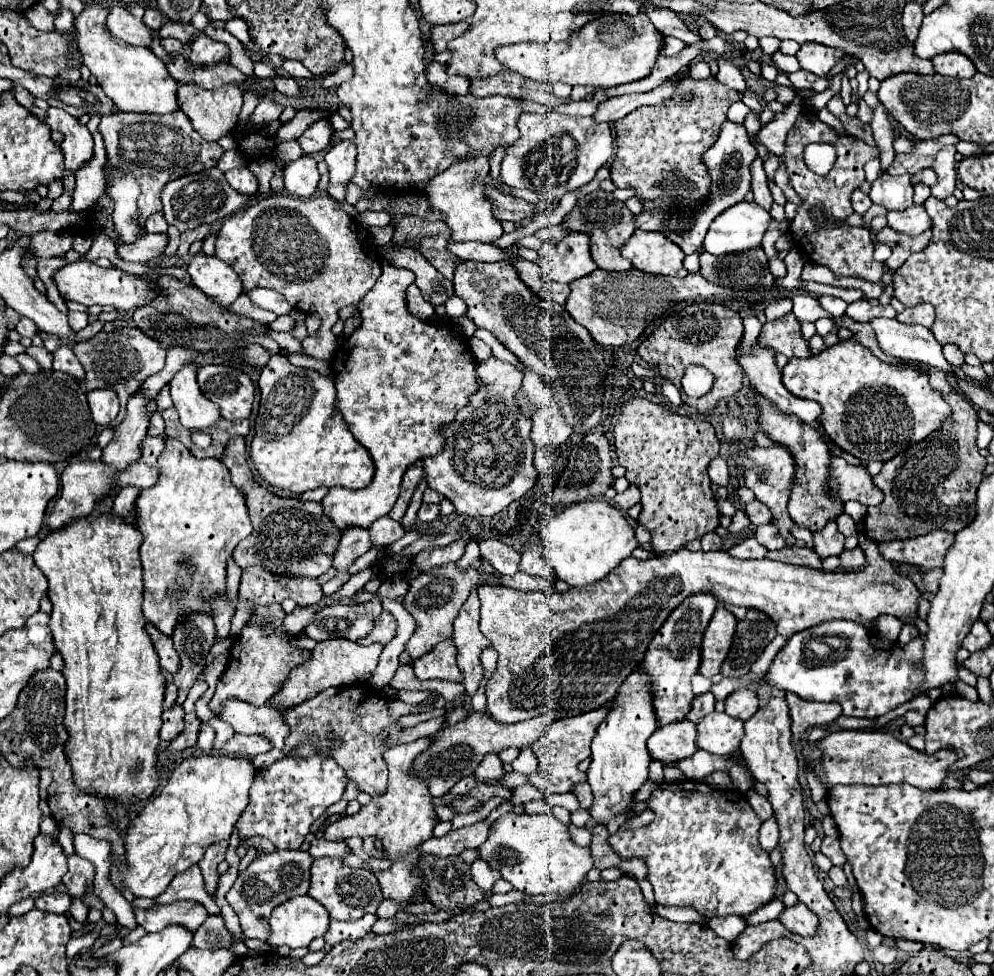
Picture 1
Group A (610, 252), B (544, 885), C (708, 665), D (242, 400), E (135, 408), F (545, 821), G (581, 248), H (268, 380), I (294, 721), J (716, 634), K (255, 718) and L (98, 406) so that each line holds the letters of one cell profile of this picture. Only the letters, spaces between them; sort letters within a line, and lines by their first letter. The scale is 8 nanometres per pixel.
A
B F
C J
D
E
G
H
I
K
L

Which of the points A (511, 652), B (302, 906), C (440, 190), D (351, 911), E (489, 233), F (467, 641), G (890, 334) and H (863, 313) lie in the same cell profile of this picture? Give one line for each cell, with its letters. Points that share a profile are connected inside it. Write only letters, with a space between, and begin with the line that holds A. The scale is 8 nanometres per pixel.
A
B
C E
D
F
G
H

